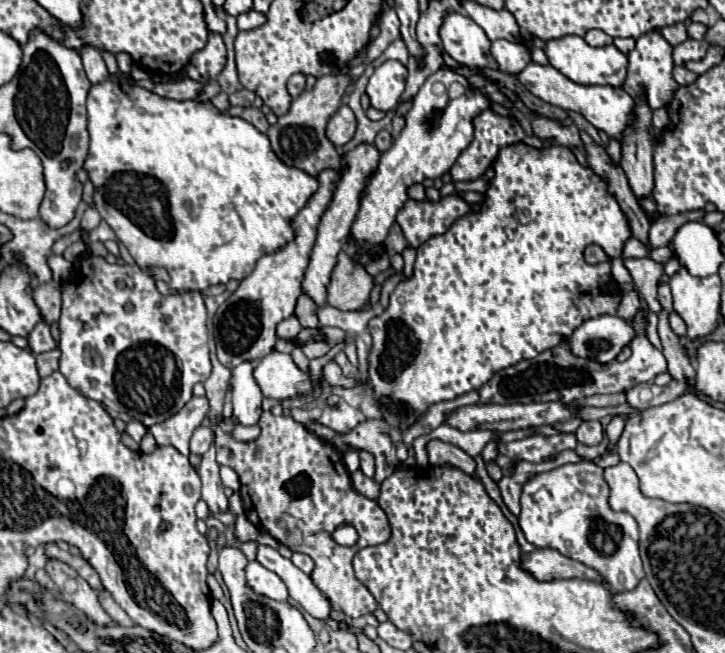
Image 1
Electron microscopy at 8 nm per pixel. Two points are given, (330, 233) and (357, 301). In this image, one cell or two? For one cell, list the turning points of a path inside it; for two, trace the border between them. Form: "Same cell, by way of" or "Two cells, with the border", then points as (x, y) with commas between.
Two cells, with the border (327, 304), (326, 286), (327, 283), (330, 281), (330, 276), (332, 275), (332, 270), (334, 269), (338, 254), (343, 249), (345, 249)

